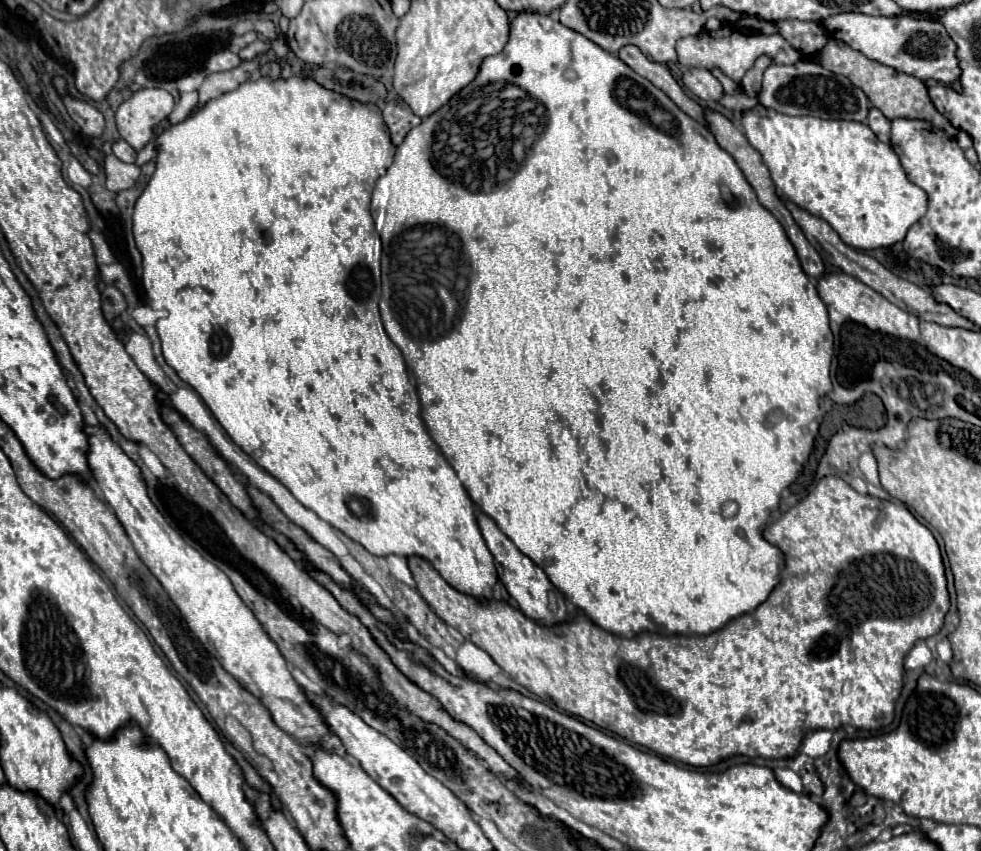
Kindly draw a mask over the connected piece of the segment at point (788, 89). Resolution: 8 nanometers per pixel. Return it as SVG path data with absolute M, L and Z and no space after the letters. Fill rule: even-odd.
M797 61L797 65L769 65L763 73L759 103L785 115L813 115L819 119L851 119L865 123L869 115L867 95L843 75L835 75L813 61ZM859 97L859 107L857 107Z

